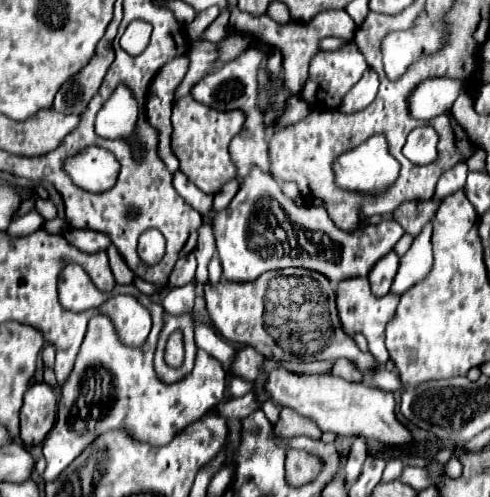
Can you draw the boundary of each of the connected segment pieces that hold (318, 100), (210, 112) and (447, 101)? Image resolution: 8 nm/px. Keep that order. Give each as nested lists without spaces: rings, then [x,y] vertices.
[[[353,41],[335,51],[317,51],[309,63],[309,77],[301,91],[301,99],[313,109],[337,109],[343,97],[353,89],[367,69],[365,57],[359,53]]]
[[[187,95],[174,104],[171,119],[175,123],[173,151],[179,157],[181,171],[201,191],[215,195],[227,181],[235,177],[235,165],[231,163],[227,147],[229,147],[229,141],[235,137],[235,133],[243,125],[243,113],[241,111],[221,113],[207,105],[201,105],[191,95]]]
[[[433,77],[423,81],[413,93],[409,103],[419,103],[417,105],[417,115],[423,121],[429,121],[431,117],[443,115],[451,109],[453,101],[459,97],[459,93],[469,87],[467,81],[461,79],[445,79],[445,77]]]

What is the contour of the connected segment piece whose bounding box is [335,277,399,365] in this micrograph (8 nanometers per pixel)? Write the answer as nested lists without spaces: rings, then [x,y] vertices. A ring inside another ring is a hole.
[[[363,277],[339,281],[335,285],[335,295],[337,295],[339,321],[341,321],[341,329],[345,331],[345,335],[349,335],[349,337],[355,337],[357,333],[365,335],[365,339],[369,343],[369,353],[375,357],[375,361],[379,365],[385,365],[387,359],[389,359],[387,349],[385,349],[385,325],[393,317],[393,313],[399,305],[399,295],[389,292],[385,296],[376,297],[371,293],[369,281],[363,279]]]

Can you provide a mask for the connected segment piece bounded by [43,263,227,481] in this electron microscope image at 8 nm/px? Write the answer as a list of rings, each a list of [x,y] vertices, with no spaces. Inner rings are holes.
[[[69,263],[61,269],[57,281],[57,293],[61,307],[65,307],[67,311],[87,311],[91,307],[99,307],[103,301],[107,301],[107,297],[129,293],[137,297],[139,303],[143,303],[143,307],[151,311],[153,329],[143,349],[141,347],[131,349],[119,343],[113,325],[107,317],[97,315],[89,321],[87,335],[77,355],[75,367],[61,387],[61,397],[57,401],[57,419],[47,435],[49,443],[47,439],[43,441],[43,455],[47,461],[47,469],[43,473],[45,481],[57,479],[57,475],[75,457],[79,457],[87,445],[91,445],[99,435],[107,431],[123,429],[131,437],[149,443],[153,447],[167,445],[179,431],[199,421],[209,409],[213,409],[225,399],[223,391],[227,385],[227,373],[215,357],[211,357],[207,351],[201,349],[197,349],[195,367],[185,379],[177,381],[175,385],[165,385],[155,377],[153,353],[159,341],[159,333],[163,331],[165,325],[165,317],[163,317],[165,309],[163,305],[155,303],[151,297],[143,295],[135,285],[115,285],[113,291],[103,293],[91,283],[89,275],[83,271],[81,265]]]

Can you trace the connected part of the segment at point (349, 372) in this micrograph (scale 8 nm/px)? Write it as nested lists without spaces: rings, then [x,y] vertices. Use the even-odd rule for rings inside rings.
[[[347,359],[335,361],[329,375],[337,375],[337,377],[343,377],[343,379],[347,379],[347,381],[363,381],[363,375],[361,375],[361,373],[351,365],[351,361],[347,361]]]

